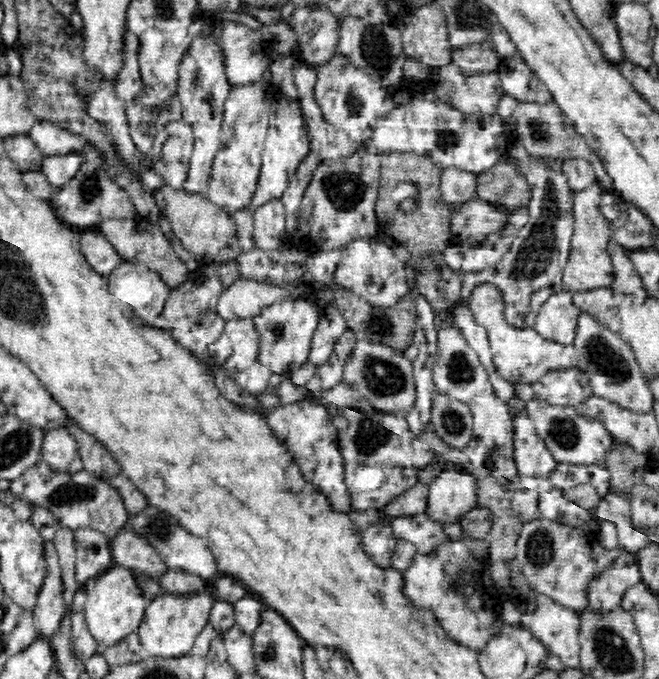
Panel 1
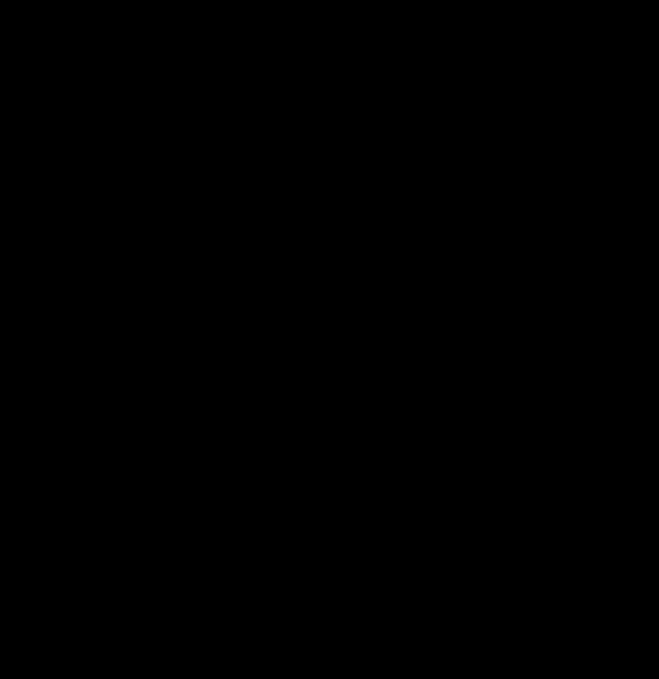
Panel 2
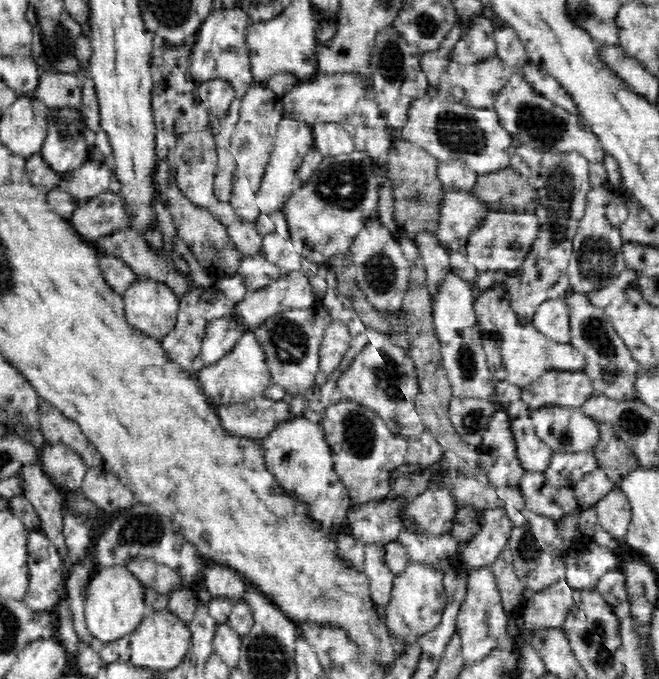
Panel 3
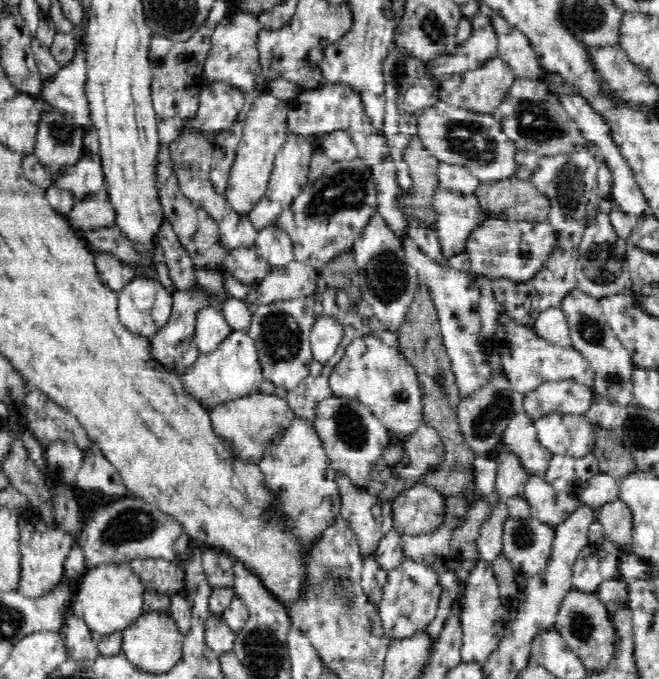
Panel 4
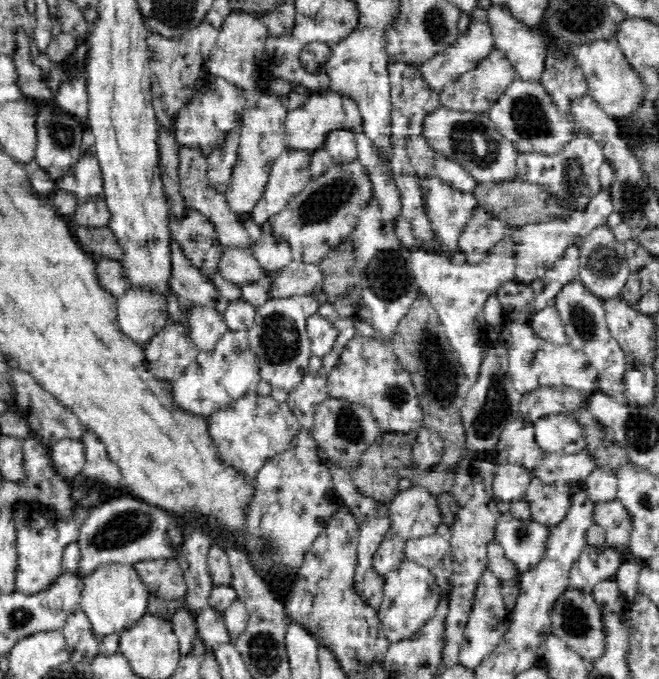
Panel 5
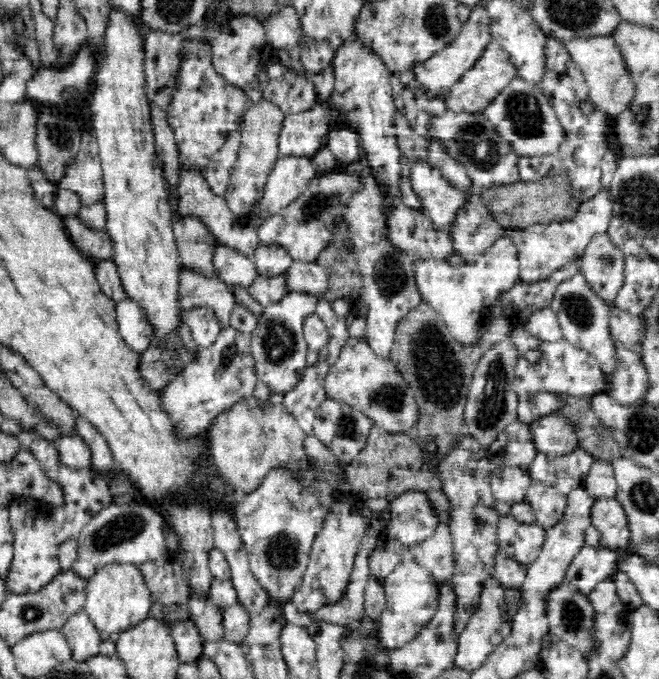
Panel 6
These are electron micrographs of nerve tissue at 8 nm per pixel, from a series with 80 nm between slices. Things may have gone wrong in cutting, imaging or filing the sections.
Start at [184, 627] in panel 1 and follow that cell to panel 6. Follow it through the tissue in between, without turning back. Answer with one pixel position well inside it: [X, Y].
[149, 652]

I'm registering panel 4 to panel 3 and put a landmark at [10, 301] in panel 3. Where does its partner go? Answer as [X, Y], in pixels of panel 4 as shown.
[5, 294]

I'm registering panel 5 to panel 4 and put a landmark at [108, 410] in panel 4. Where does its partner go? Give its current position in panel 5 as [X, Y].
[108, 410]

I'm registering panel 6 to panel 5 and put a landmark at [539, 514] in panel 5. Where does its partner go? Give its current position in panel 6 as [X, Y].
[539, 514]

